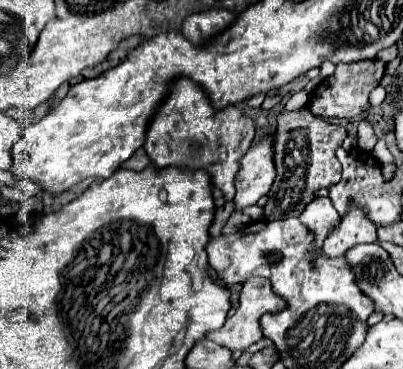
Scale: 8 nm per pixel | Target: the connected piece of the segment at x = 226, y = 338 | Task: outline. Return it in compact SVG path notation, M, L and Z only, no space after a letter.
M249 278L245 284L243 284L243 290L241 290L241 298L239 298L239 308L233 316L227 318L227 322L223 324L223 328L215 330L215 332L209 332L207 338L217 342L217 344L223 344L225 348L229 350L247 350L251 344L255 344L257 340L263 338L263 332L261 332L261 316L263 314L277 314L281 310L285 310L287 304L281 296L277 296L273 290L271 290L271 284L269 280L263 280L263 278Z

